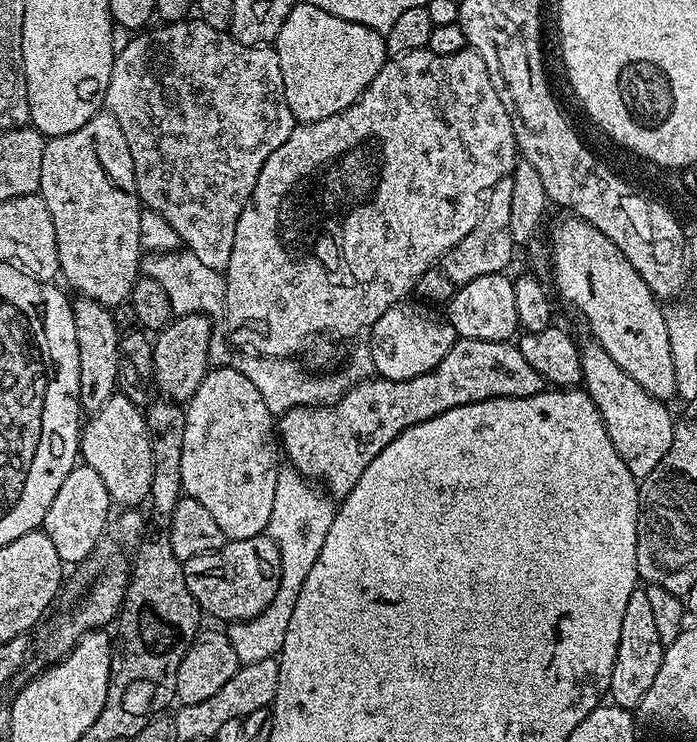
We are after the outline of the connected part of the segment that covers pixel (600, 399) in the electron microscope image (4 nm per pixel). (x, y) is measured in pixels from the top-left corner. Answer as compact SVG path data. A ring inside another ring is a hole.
M595 342L583 345L580 361L584 371L583 387L594 402L594 406L600 411L600 417L606 426L614 450L618 450L620 461L628 467L632 476L637 478L648 476L650 470L654 470L654 466L658 466L662 458L666 458L666 450L670 450L674 416L673 413L672 416L668 413L669 405L663 400L656 400L650 394L646 394L646 390L642 390L642 386L638 386L638 382L634 382L634 378L630 378L626 370L619 368L610 358L610 354L606 354L606 350L602 350Z

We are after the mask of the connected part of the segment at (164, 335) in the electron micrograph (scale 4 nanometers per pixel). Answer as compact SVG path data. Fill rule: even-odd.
M201 312L176 316L163 329L155 333L152 340L150 377L156 383L161 397L173 402L187 402L198 390L206 373L210 371L208 350L214 339L213 321Z

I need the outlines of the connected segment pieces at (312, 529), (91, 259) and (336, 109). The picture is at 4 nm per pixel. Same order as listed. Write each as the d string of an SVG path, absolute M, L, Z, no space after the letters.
M284 466L277 471L274 506L270 510L266 535L278 546L280 581L270 606L266 606L262 614L227 625L228 641L241 664L279 657L282 646L288 642L290 618L294 615L298 594L302 594L302 582L306 582L306 574L310 574L314 562L318 562L318 554L322 554L322 542L326 542L326 534L330 534L330 522L336 517L336 509L337 505L315 483L301 476L295 468Z
M106 110L96 113L86 126L78 126L70 134L51 137L44 145L42 154L42 178L40 179L40 191L38 195L44 199L46 206L50 210L50 218L54 218L54 234L56 235L56 245L58 246L58 262L60 263L59 275L68 279L68 284L72 288L77 288L84 296L89 296L92 300L72 300L72 330L78 334L78 374L80 375L80 402L85 413L91 414L98 411L103 404L117 391L116 379L120 376L120 360L122 364L122 353L120 341L122 333L116 327L116 319L113 318L111 309L117 304L125 303L129 299L131 290L135 285L138 273L142 268L142 247L139 240L139 218L142 211L140 196L136 192L136 179L134 178L134 158L130 158L130 146L126 146L126 134L122 134L122 126Z
M298 2L290 10L274 47L282 66L286 102L297 121L309 124L346 110L374 82L374 74L389 59L386 40L381 33L326 14L318 6Z

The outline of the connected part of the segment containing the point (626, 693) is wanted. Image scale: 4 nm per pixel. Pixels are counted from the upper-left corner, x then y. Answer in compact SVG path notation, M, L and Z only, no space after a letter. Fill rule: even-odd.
M637 586L626 602L626 611L622 613L622 638L618 642L618 654L614 658L614 674L610 674L610 686L607 695L611 703L629 710L639 709L646 690L658 675L658 666L662 666L666 645L658 638L658 629L654 623L654 610L646 599L644 588Z

